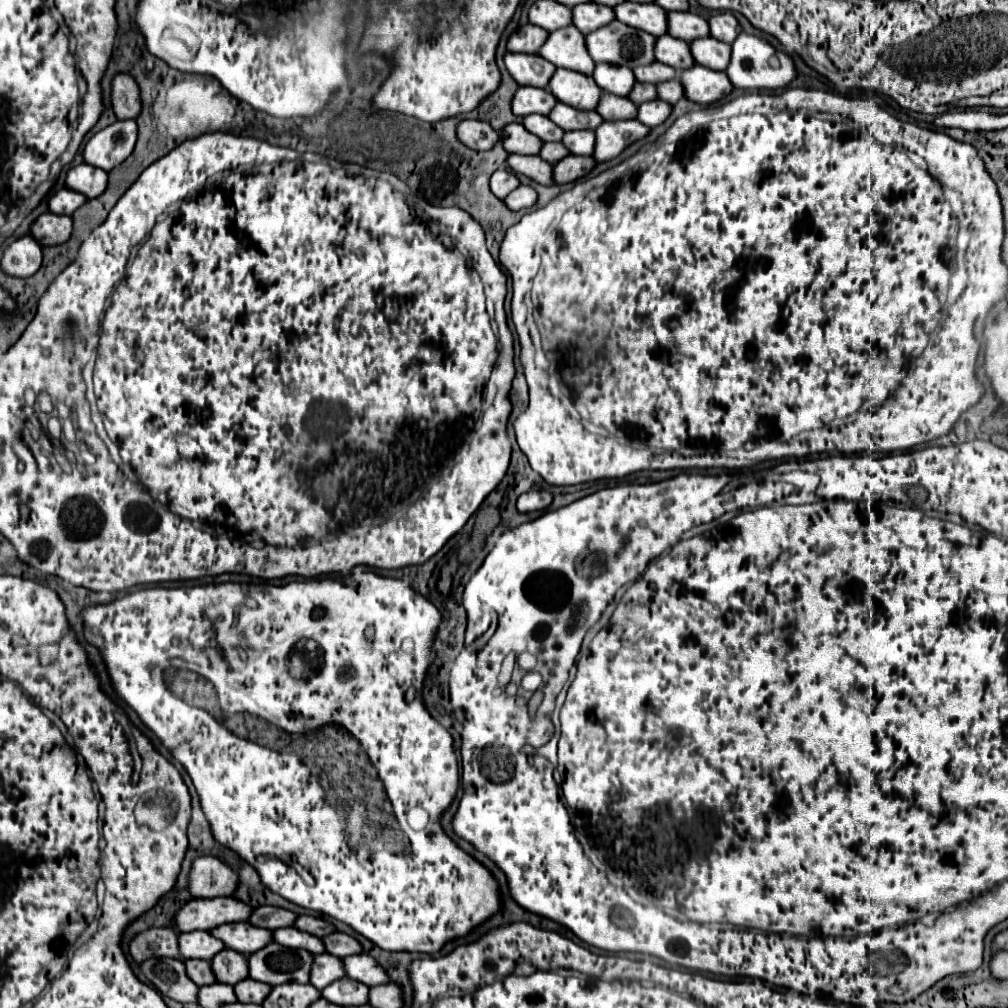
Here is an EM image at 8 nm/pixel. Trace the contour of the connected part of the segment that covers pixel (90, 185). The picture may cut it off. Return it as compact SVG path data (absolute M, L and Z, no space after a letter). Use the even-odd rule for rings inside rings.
M80 164L70 168L66 176L66 186L84 194L86 198L98 198L108 186L108 174L90 164Z

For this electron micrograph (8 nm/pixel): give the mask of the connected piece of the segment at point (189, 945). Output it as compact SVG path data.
M186 932L178 936L180 940L180 952L186 960L190 958L202 958L202 960L212 960L220 950L224 950L224 942L216 940L210 932Z

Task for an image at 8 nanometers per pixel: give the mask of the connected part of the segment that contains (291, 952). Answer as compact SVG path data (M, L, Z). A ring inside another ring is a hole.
M268 944L266 948L250 954L250 978L270 986L300 982L308 984L314 954L306 950L284 948L282 944Z

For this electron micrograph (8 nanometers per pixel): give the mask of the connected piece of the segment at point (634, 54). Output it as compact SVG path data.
M618 20L602 26L586 36L586 46L596 64L616 64L616 66L644 66L656 62L654 58L656 38L638 28L626 26Z

